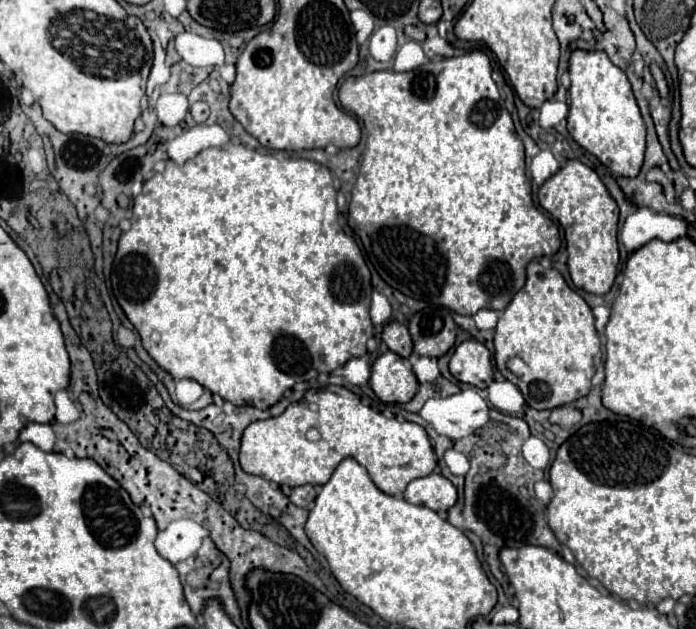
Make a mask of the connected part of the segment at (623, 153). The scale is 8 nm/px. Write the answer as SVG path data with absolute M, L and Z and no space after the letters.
M573 51L569 59L569 77L571 105L567 129L571 137L609 167L615 177L637 177L643 167L645 123L625 73L615 67L603 51Z

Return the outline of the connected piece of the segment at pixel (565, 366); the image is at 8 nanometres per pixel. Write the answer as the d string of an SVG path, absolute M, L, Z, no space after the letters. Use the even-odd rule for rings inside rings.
M531 261L527 267L527 283L501 313L495 327L497 369L505 375L505 379L521 389L529 407L555 409L565 403L573 403L591 391L591 377L601 365L601 359L601 341L595 331L591 307L565 283L557 269L543 269L539 261Z

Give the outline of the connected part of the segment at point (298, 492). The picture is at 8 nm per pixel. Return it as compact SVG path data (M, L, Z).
M313 485L295 487L295 489L291 491L291 495L289 495L289 499L291 499L297 507L303 507L303 509L311 509L315 497L317 497L317 493L315 493L315 487L313 487Z

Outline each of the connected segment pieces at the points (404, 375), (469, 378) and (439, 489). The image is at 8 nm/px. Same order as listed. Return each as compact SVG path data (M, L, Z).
M393 351L375 359L369 385L383 403L409 403L419 389L419 381L409 359L403 359Z
M467 339L451 355L449 371L457 381L485 389L493 381L492 354L477 339Z
M431 473L421 479L413 479L403 497L413 505L423 505L433 511L447 511L457 501L457 489L449 479L439 473Z

